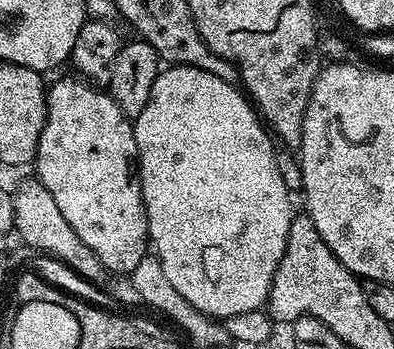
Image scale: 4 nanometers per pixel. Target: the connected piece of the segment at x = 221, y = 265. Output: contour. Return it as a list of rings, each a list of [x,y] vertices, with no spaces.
[[[171,65],[160,70],[157,81],[153,81],[153,93],[149,93],[149,101],[145,101],[145,109],[141,109],[141,113],[134,116],[133,126],[139,154],[139,184],[147,214],[147,238],[173,289],[177,289],[181,297],[185,297],[185,301],[201,314],[218,321],[226,321],[241,313],[260,310],[266,304],[267,295],[271,291],[271,282],[285,253],[293,210],[291,211],[292,196],[281,179],[281,172],[277,167],[276,144],[250,98],[236,84],[221,81],[221,77],[213,77],[213,73],[205,73],[205,69]]]

